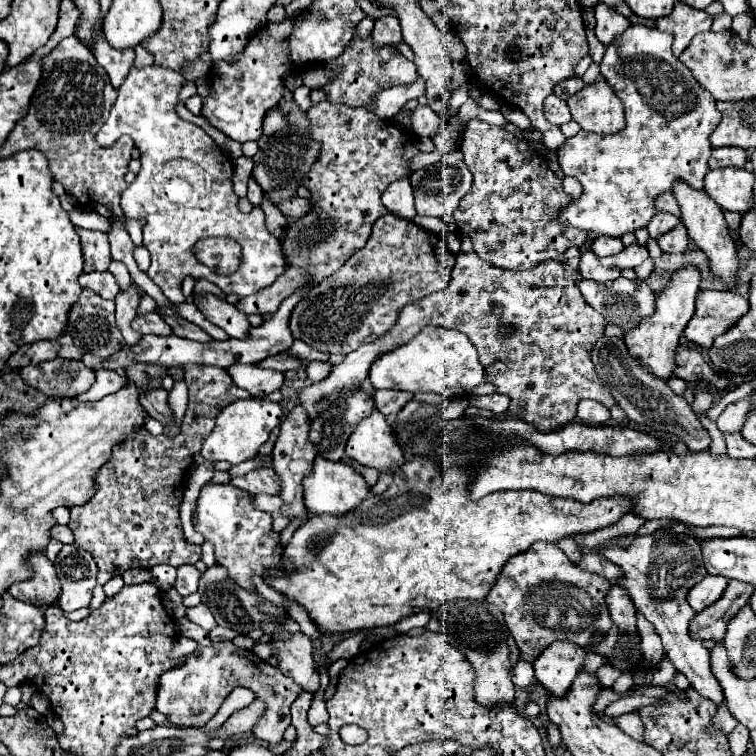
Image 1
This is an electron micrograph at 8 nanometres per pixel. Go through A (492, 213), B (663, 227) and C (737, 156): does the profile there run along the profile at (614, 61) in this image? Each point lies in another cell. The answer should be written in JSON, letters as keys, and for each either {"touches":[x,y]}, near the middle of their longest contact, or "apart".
{"A":{"touches":[569,223]},"B":{"touches":[650,219]},"C":{"touches":[709,158]}}

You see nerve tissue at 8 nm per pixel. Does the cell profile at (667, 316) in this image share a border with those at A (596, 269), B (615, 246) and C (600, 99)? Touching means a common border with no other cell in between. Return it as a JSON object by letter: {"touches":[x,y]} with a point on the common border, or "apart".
{"A":"apart","B":"apart","C":"apart"}

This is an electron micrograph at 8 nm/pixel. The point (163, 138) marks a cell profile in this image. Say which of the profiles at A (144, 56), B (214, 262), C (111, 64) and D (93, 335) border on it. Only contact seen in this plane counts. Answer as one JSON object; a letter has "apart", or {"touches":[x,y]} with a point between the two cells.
{"A":{"touches":[143,66]},"B":{"touches":[211,268]},"C":{"touches":[125,76]},"D":"apart"}

